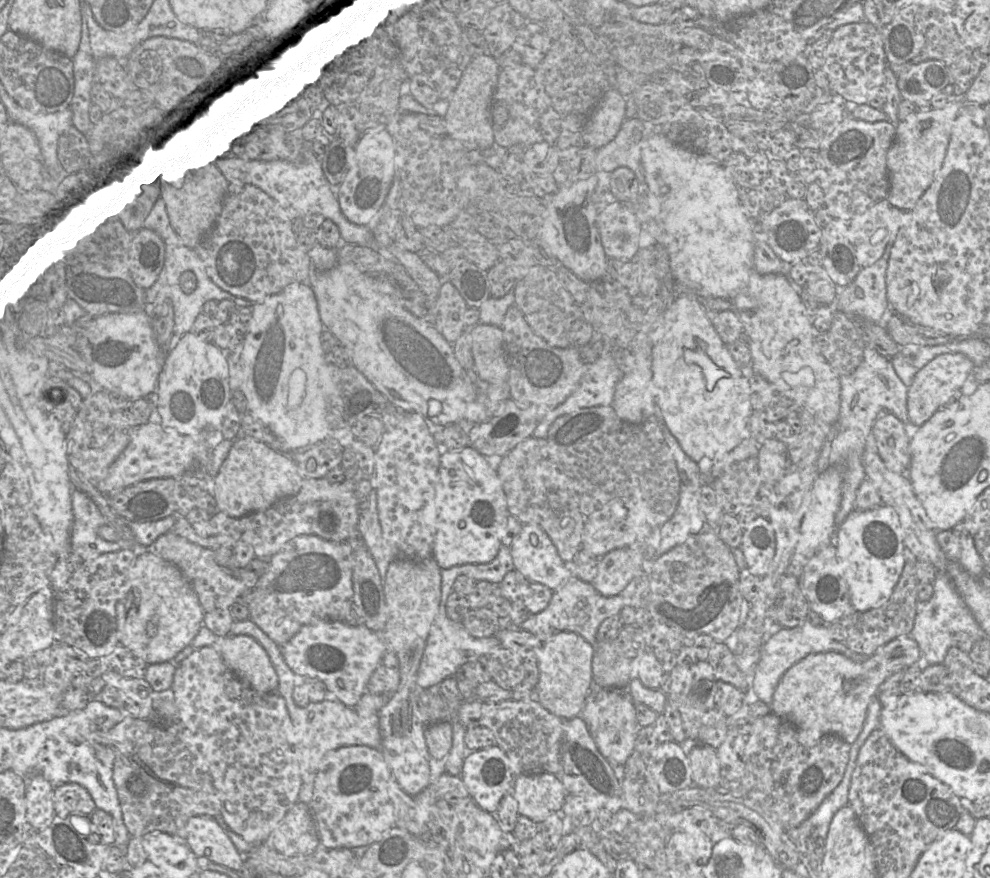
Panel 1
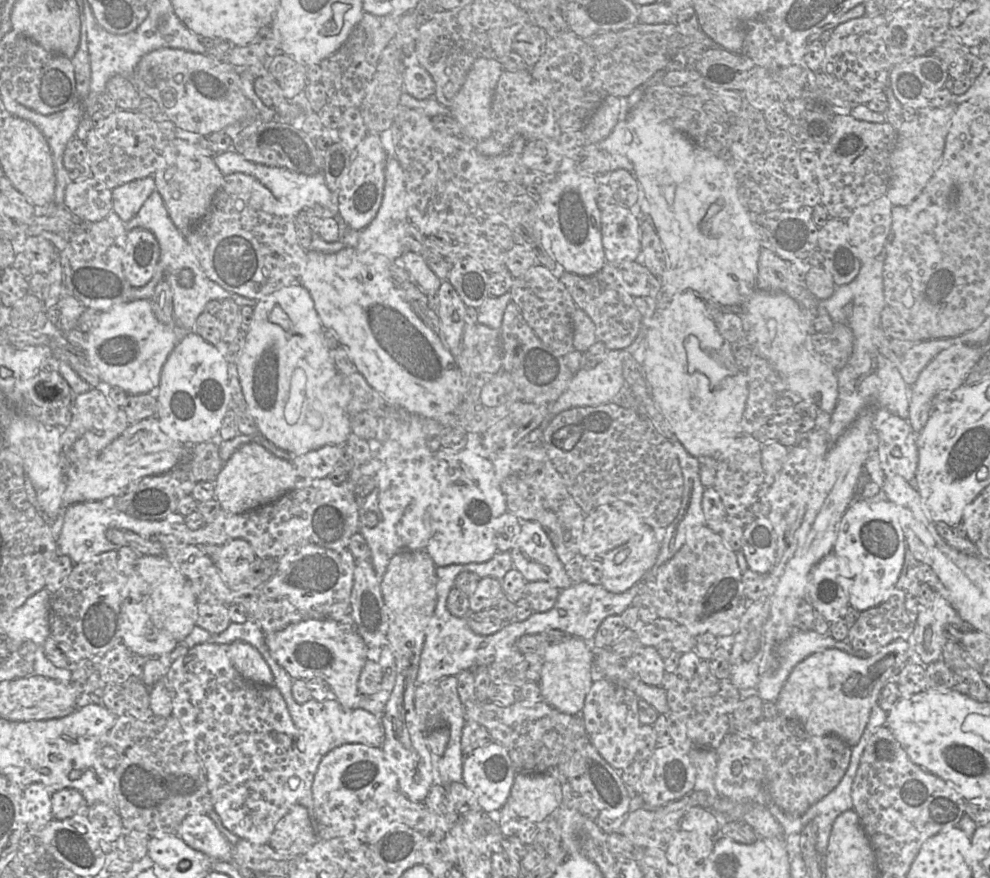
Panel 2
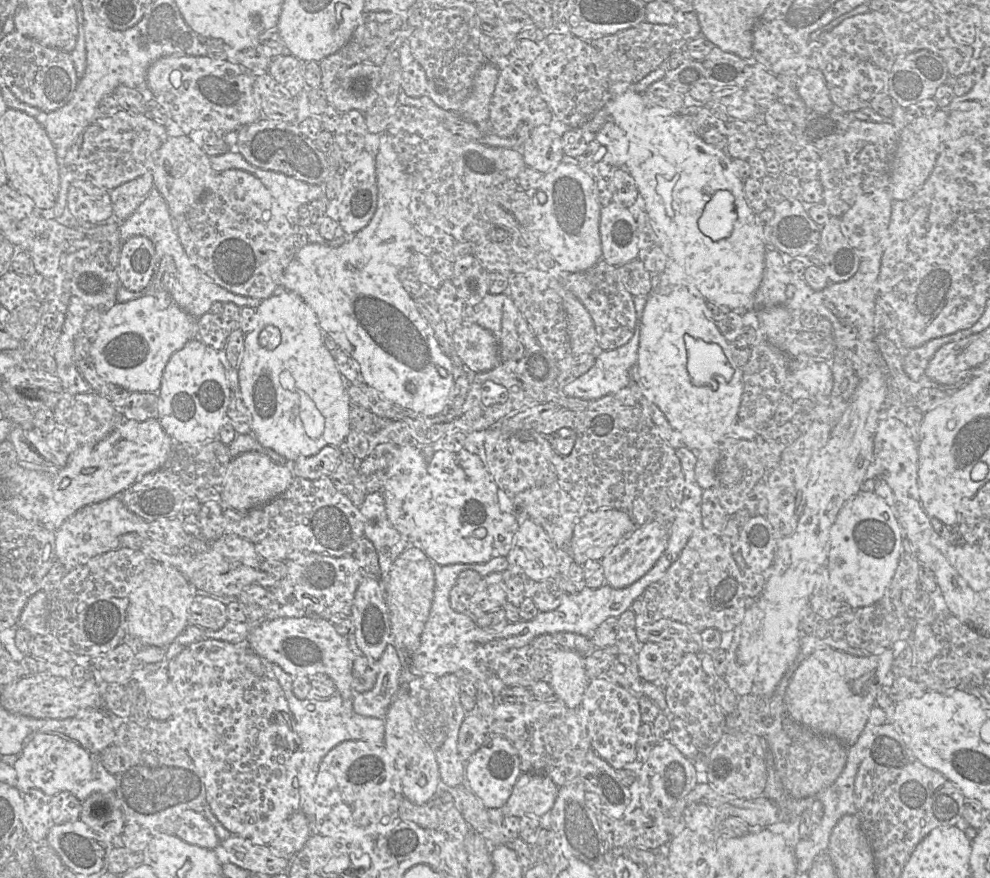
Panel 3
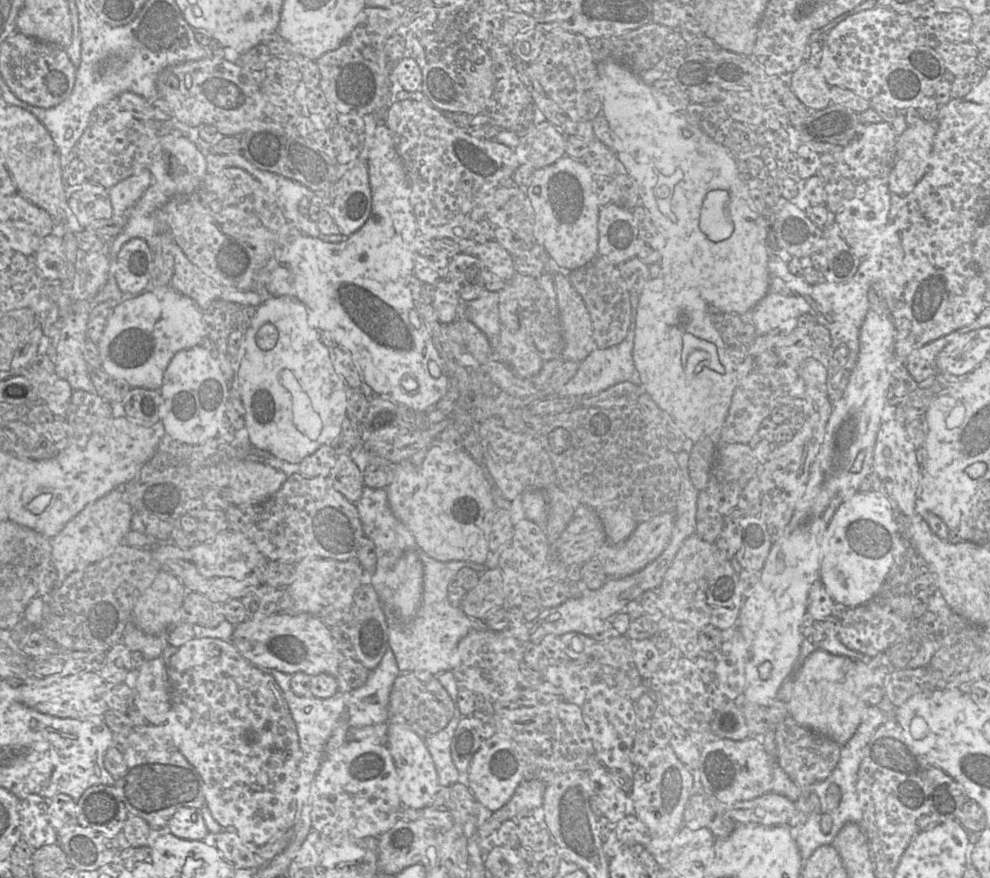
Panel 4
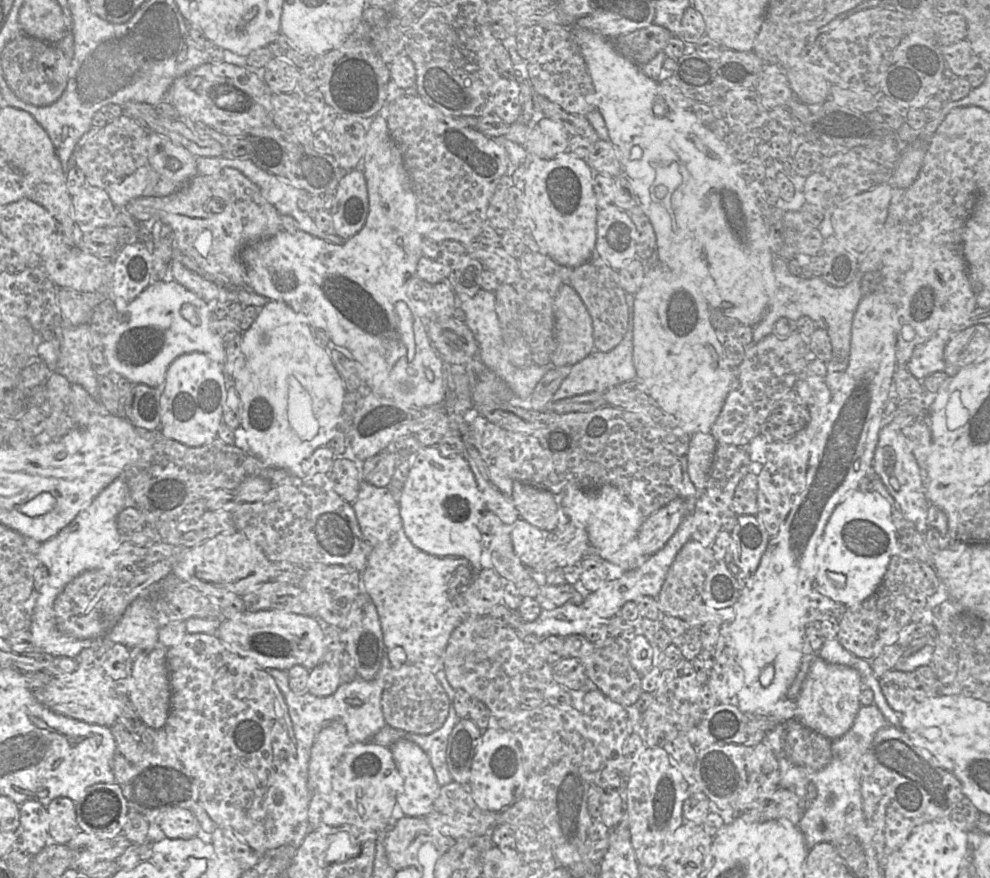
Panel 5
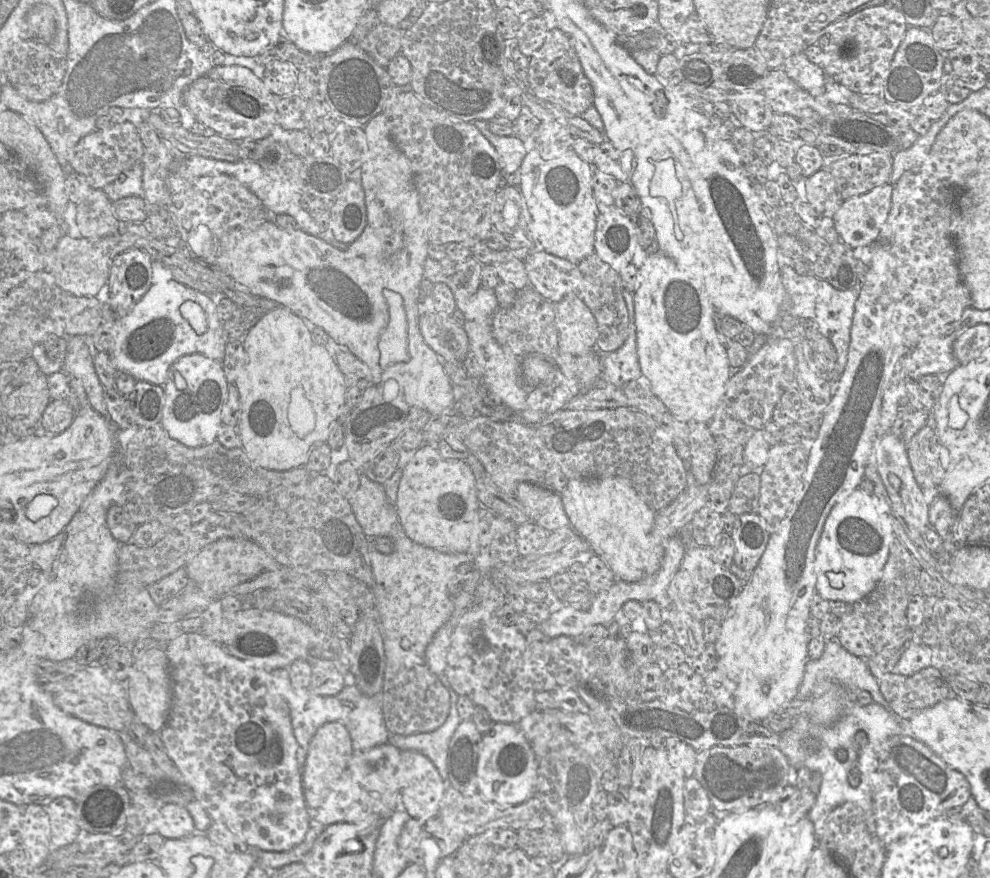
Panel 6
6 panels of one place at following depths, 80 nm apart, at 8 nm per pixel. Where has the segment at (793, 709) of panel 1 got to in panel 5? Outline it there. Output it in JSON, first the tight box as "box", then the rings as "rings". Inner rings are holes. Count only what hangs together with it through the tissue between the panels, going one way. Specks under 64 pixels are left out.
{"box":[796,657,863,740],"rings":[[[817,657],[811,664],[797,699],[796,719],[807,728],[822,734],[830,740],[842,737],[853,725],[861,707],[860,695],[863,689],[857,670],[831,664]]]}

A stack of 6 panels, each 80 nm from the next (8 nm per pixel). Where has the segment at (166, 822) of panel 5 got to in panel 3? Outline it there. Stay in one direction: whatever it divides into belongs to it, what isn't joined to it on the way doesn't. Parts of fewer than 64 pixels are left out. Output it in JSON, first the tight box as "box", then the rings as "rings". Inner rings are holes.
{"box":[175,810,221,851],"rings":[[[192,810],[183,812],[177,819],[175,835],[186,843],[209,850],[217,851],[221,842],[205,816]]]}

